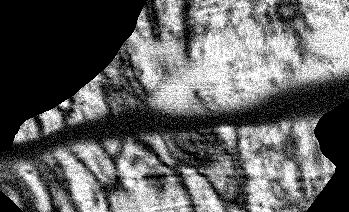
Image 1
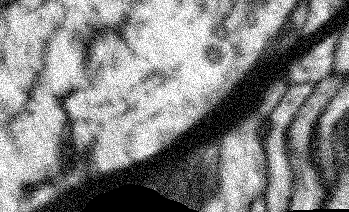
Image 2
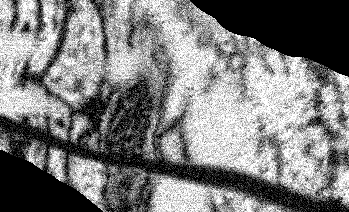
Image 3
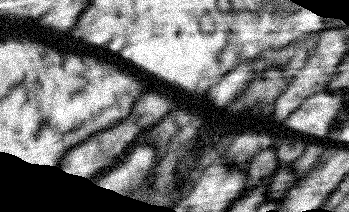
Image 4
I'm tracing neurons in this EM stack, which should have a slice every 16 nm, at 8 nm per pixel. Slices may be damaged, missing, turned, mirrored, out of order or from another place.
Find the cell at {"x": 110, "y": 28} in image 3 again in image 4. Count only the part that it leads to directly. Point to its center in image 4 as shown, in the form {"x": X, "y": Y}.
{"x": 312, "y": 81}

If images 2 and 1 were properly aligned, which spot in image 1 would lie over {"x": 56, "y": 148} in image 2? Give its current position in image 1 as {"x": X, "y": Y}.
{"x": 299, "y": 2}

